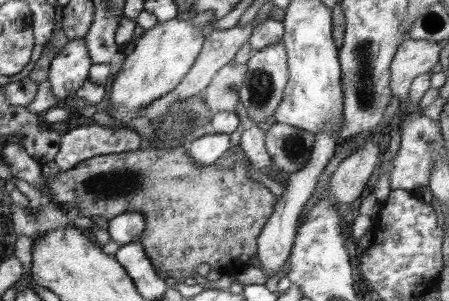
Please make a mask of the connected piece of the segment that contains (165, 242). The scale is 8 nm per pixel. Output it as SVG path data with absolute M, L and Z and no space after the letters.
M146 144L140 150L88 158L71 170L54 170L54 174L44 177L43 182L52 202L66 212L77 208L84 217L99 216L110 221L118 217L122 205L128 205L126 212L144 214L147 226L138 241L156 266L158 275L169 283L175 283L198 274L202 262L222 275L236 277L248 268L250 258L257 256L256 240L276 210L276 196L262 183L252 180L249 169L248 156L239 145L230 148L212 165L198 167L186 147L156 148Z

